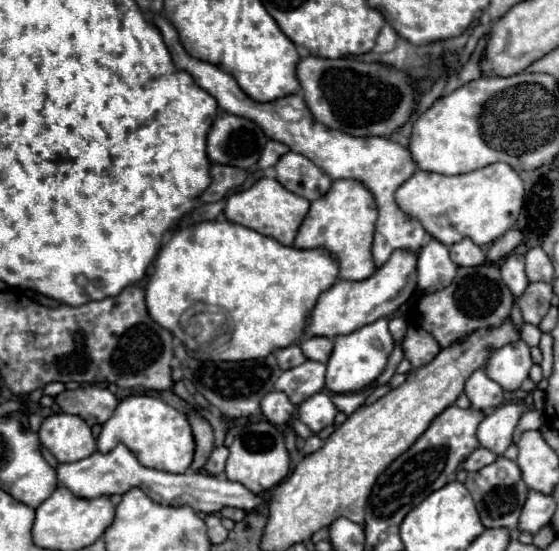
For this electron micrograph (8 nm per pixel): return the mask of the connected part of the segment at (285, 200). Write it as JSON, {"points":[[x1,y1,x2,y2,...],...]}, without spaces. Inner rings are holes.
{"points":[[259,179,257,183,253,183,249,189,245,191,237,191,227,199,225,205,225,219,243,227,249,227,261,235,273,237,283,245,293,245,295,235,299,231,299,225,305,217,305,213,309,211,309,201,293,195,291,191,285,191,285,187,281,187,275,179]]}

